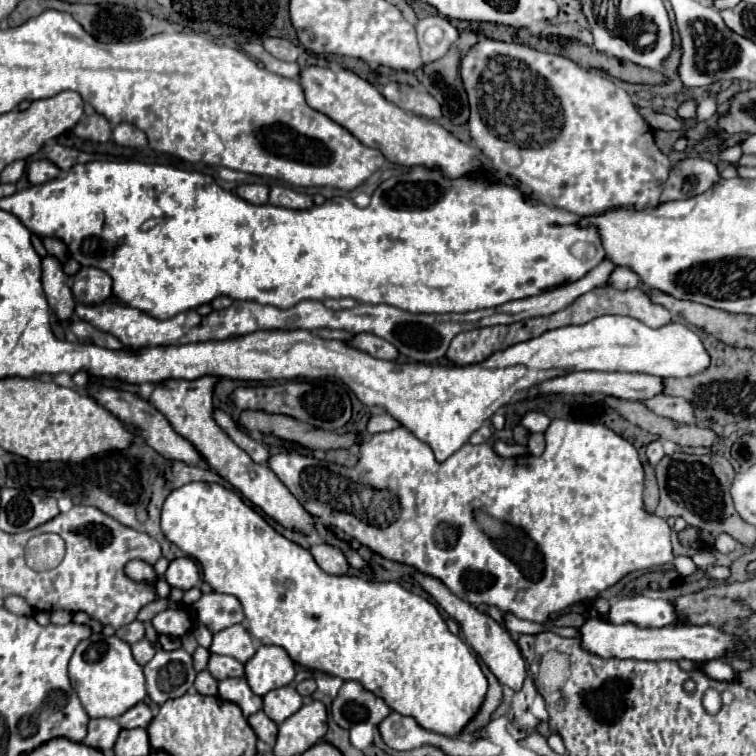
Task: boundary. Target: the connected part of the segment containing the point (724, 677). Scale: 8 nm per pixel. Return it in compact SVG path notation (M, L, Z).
M721 660L708 661L704 663L704 673L716 681L731 682L735 678L735 673L729 664Z

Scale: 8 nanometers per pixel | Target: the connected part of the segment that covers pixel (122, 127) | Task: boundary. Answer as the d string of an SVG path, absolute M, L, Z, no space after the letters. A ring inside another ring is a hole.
M120 123L114 127L114 133L112 133L112 139L118 143L118 145L124 145L124 147L146 147L148 145L148 139L146 135L130 125L130 123Z

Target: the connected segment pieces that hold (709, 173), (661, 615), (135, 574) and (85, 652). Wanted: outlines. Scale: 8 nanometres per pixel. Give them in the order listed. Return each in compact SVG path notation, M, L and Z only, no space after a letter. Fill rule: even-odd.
M706 159L678 161L670 171L670 179L666 181L660 201L666 203L666 201L676 201L676 199L696 197L708 191L718 181L720 181L720 173L714 163Z
M646 595L624 597L616 601L610 609L608 619L612 623L632 623L638 627L668 627L668 625L682 625L674 603L668 599L652 599Z
M142 560L128 562L125 566L125 573L135 581L147 581L150 584L155 584L157 580L153 566Z
M92 633L92 637L80 641L70 659L68 673L72 687L76 689L82 701L82 707L92 719L120 717L124 711L128 711L128 707L134 707L146 697L142 667L134 661L130 645L118 639L116 635L106 637L102 633Z

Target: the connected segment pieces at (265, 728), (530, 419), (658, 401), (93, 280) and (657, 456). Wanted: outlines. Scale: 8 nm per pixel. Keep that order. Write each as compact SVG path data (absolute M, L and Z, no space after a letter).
M258 711L258 713L250 715L250 717L248 717L248 723L250 723L250 727L254 729L254 733L258 735L260 741L264 741L264 743L270 745L270 747L276 743L278 725L276 725L272 719L268 719L268 717L264 715L264 711Z
M532 411L532 413L524 415L522 425L524 425L530 433L544 433L546 427L550 425L550 419L548 419L544 413L540 413L540 411Z
M656 395L656 397L646 399L642 403L652 413L656 413L660 417L668 417L668 419L674 419L674 421L686 423L686 425L692 425L694 423L692 405L686 399L676 399L676 397L668 397L668 395Z
M82 267L72 277L72 295L78 303L98 305L112 295L112 277L96 267Z
M652 441L652 443L648 445L648 449L646 449L646 457L648 457L650 465L652 465L652 467L656 467L656 463L658 463L658 461L664 457L662 443L660 443L660 441Z

